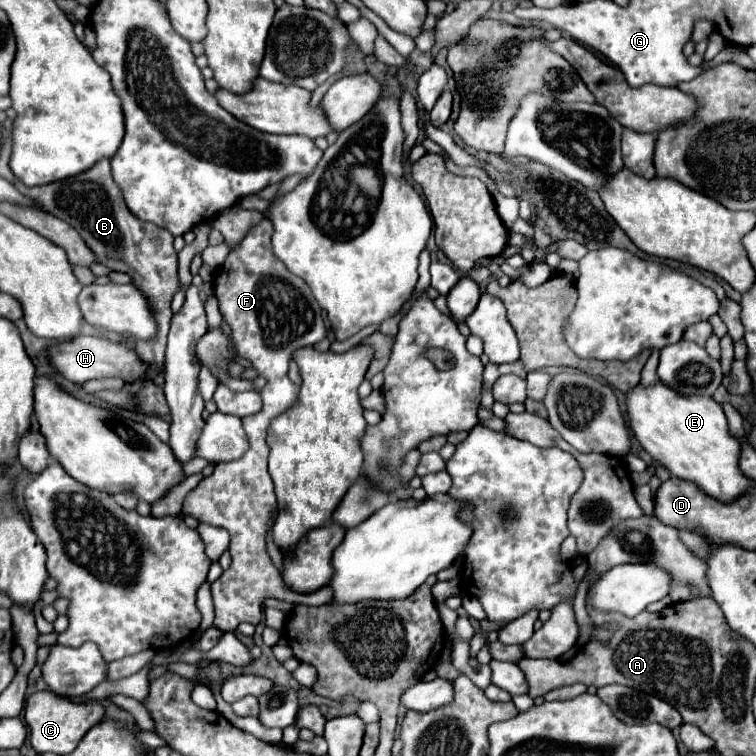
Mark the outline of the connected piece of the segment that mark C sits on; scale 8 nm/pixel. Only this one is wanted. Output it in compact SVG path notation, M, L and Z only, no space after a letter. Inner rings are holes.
M37 691L27 697L25 703L25 724L28 729L28 740L37 753L57 753L67 755L71 753L81 735L85 735L93 725L97 725L105 717L105 707L97 701L93 703L73 703L65 697L59 697L51 691Z

